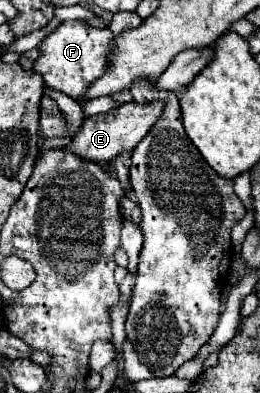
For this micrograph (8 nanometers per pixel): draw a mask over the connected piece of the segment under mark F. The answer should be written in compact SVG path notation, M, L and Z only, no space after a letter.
M66 20L56 32L52 32L40 44L42 54L34 62L34 70L44 78L44 84L48 88L64 92L66 96L82 104L86 100L90 84L94 84L104 74L104 70L108 70L112 44L114 44L114 34L108 28L100 30L88 26L82 20Z

